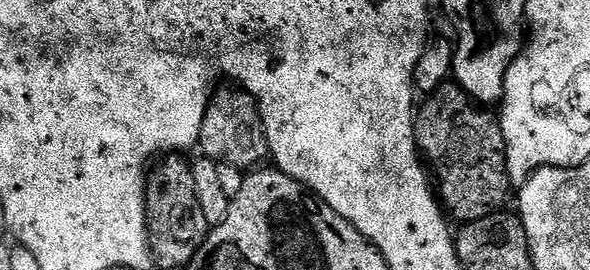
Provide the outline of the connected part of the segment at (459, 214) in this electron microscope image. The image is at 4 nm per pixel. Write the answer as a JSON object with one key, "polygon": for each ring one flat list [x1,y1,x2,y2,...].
{"polygon":[[454,83,443,85,424,101,427,102,424,105,422,102,417,109,417,148,437,182,442,208,450,216,452,213,459,223,485,219,485,215,500,212,513,186,507,177,507,148,498,116,490,108,472,101]]}

